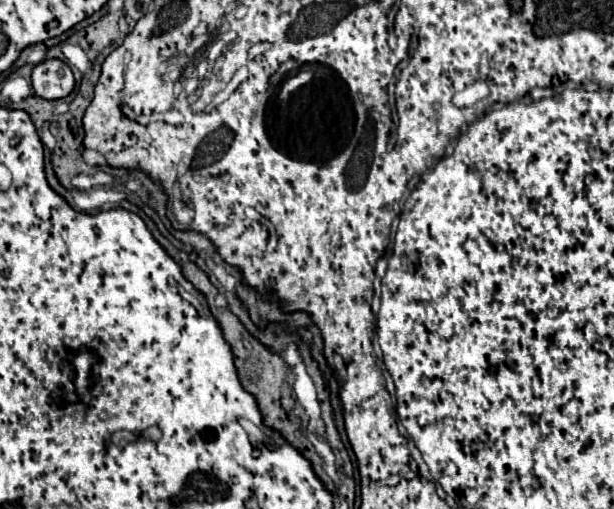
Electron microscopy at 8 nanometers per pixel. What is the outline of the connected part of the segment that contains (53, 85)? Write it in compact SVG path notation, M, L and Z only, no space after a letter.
M45 59L43 63L35 65L31 79L35 93L49 101L67 97L75 87L73 71L61 59Z

